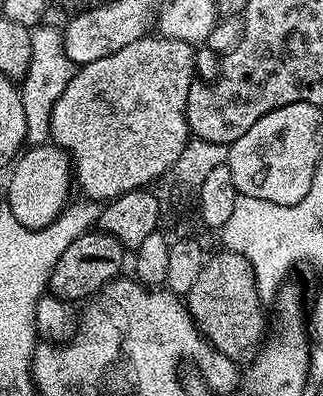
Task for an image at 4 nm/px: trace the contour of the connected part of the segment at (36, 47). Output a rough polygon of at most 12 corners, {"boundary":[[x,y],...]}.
{"boundary":[[31,30],[31,65],[19,90],[26,140],[48,144],[51,109],[75,65],[65,36]]}

